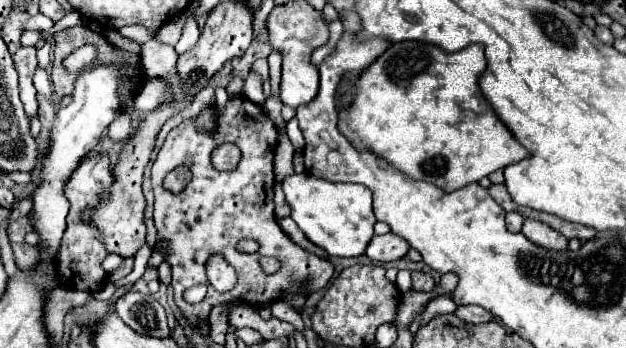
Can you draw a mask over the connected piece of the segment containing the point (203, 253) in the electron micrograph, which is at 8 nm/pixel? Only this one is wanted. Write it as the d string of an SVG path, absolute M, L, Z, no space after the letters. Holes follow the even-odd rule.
M230 96L228 104L220 110L214 110L216 122L212 130L198 130L196 118L184 120L180 126L168 132L154 164L152 164L152 188L156 196L154 204L154 224L156 224L156 248L166 244L164 262L172 270L172 288L174 300L180 308L180 314L186 322L198 330L200 322L210 324L210 312L218 304L244 302L254 310L264 308L280 300L284 294L312 294L324 288L332 274L334 266L330 260L318 258L312 252L300 248L288 234L280 230L280 224L274 216L274 148L278 142L278 128L268 118L262 106L250 102L246 96ZM232 142L240 148L242 160L232 172L218 172L210 162L210 152L222 144ZM184 166L192 172L192 180L180 194L172 194L162 188L162 180L174 168ZM242 238L254 238L260 242L260 250L256 254L240 254L236 244ZM220 254L238 276L238 286L232 292L220 294L216 292L204 274L206 262L210 256ZM262 256L274 256L280 260L282 268L268 276L260 270L258 260ZM312 278L310 282L306 282ZM206 284L208 294L200 304L188 304L182 298L182 292L190 286Z

